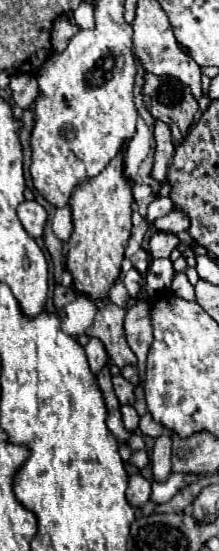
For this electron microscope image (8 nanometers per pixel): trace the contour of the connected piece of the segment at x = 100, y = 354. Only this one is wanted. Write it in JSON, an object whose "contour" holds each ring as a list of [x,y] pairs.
{"contour":[[[90,338],[90,342],[86,344],[86,358],[88,358],[88,364],[90,364],[92,372],[98,374],[102,370],[102,366],[106,364],[106,360],[108,360],[106,348],[104,348],[100,338]]]}

